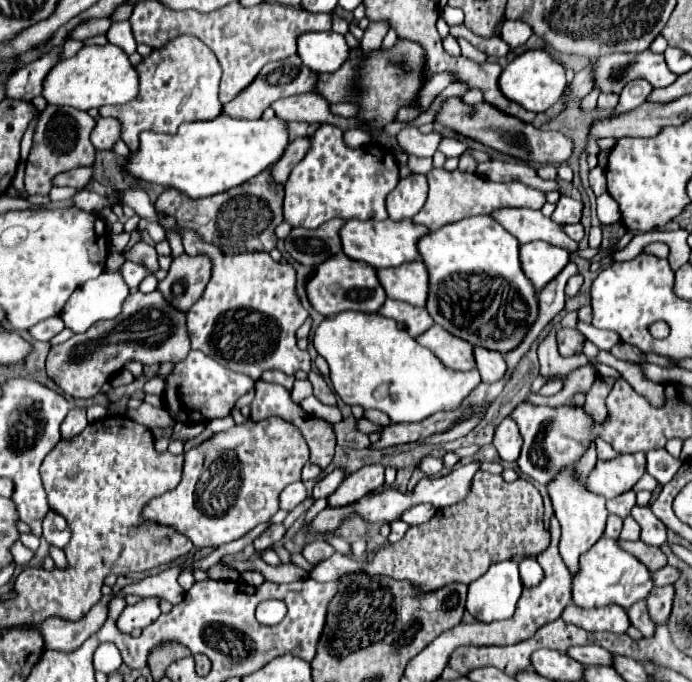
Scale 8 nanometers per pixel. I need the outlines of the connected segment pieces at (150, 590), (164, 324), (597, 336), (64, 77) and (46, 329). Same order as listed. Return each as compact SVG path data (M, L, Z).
M170 566L170 568L162 570L160 574L146 576L146 578L142 578L136 584L126 586L118 596L120 598L124 598L126 594L138 594L142 598L160 596L160 598L166 598L170 604L178 604L184 598L184 590L182 590L182 586L176 580L178 574L180 574L180 568L178 566Z
M162 292L130 294L118 318L94 324L90 332L72 336L70 340L54 346L46 360L48 376L74 398L92 398L100 392L102 384L118 374L126 362L136 360L144 366L182 362L190 352L190 336L186 328L186 312L168 304Z
M578 320L578 330L590 340L594 342L600 350L610 350L614 344L620 342L620 336L616 332L608 332L608 330L598 330L594 328L592 324L586 324L586 322L580 322Z
M112 44L84 46L74 58L60 60L44 78L42 96L54 106L72 106L76 110L100 108L104 104L128 104L138 94L138 74L128 56Z
M54 316L54 318L46 318L38 324L34 324L28 332L32 334L32 338L36 340L42 340L42 342L48 342L52 340L56 334L60 334L64 330L64 324L62 324L62 318L60 316Z

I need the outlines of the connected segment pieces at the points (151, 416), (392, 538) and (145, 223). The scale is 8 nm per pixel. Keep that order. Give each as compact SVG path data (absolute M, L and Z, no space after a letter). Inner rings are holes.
M142 402L136 410L128 410L128 418L138 422L138 424L142 424L142 426L146 426L146 428L156 428L156 426L164 428L164 426L172 426L174 424L170 414L164 408L160 408L158 412L156 410L158 408Z
M394 520L394 522L390 522L390 534L388 534L388 542L390 542L390 544L394 544L396 540L400 540L408 528L410 528L410 526L408 526L406 522L402 522L402 520Z
M141 218L137 230L146 230L150 234L155 243L161 242L166 239L166 233L163 228L156 222Z

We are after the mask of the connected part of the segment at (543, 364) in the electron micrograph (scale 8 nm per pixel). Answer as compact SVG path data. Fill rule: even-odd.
M552 330L548 334L548 338L538 346L538 358L540 358L540 374L544 378L554 378L554 376L566 378L572 370L576 370L588 362L588 358L584 354L570 356L570 358L560 356L560 352L556 348L556 330Z

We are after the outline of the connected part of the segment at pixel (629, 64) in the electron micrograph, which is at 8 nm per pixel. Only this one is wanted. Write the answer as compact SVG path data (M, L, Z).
M650 50L640 54L608 54L594 62L594 88L604 94L620 94L632 80L648 80L654 88L670 86L676 76L666 68L664 54Z

